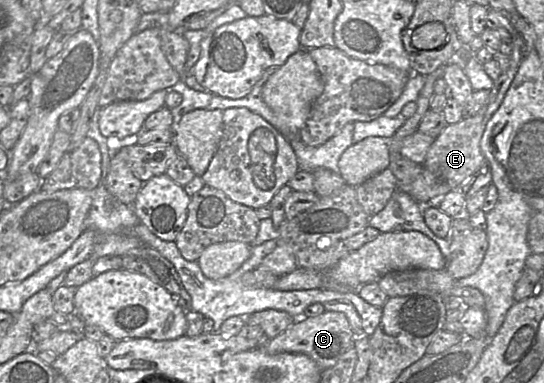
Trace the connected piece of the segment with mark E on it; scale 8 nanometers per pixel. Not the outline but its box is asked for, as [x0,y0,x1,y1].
[424,34,524,189]

